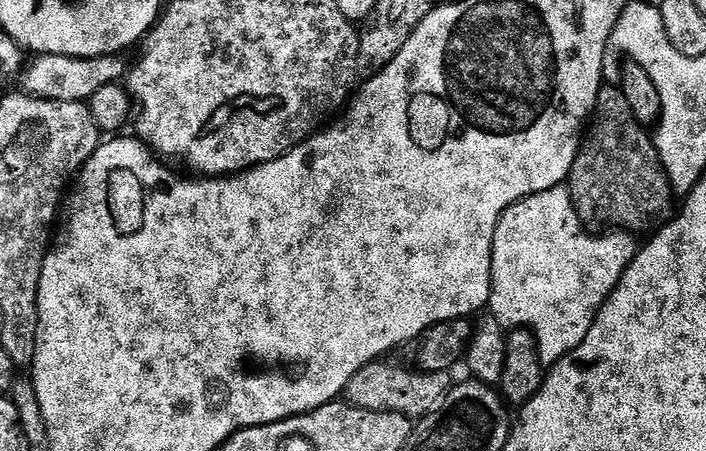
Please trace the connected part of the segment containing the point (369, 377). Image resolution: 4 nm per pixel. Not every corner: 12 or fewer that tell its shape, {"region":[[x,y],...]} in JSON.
{"region":[[358,370],[342,393],[355,408],[419,418],[440,405],[448,372]]}

